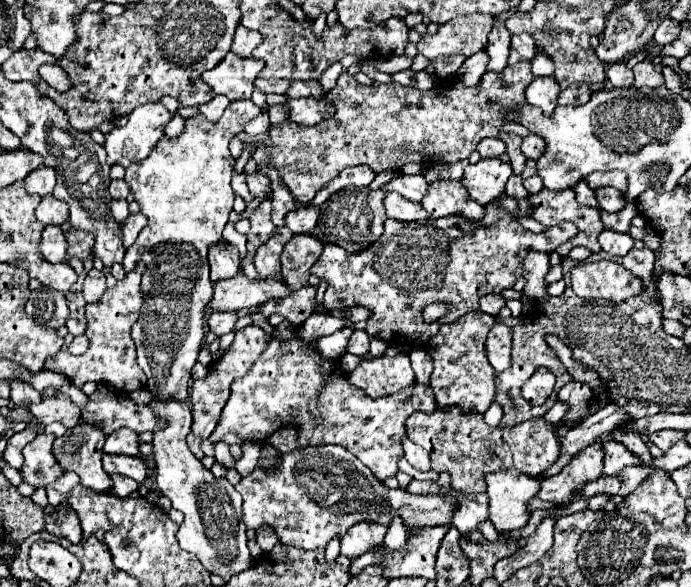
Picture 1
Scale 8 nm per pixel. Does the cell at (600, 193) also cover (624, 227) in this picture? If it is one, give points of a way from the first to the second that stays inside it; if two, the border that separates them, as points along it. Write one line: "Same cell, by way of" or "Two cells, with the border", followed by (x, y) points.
Two cells, with the border (599, 210), (603, 210), (609, 213), (618, 213), (620, 210), (622, 210), (622, 208), (626, 207), (627, 203)

